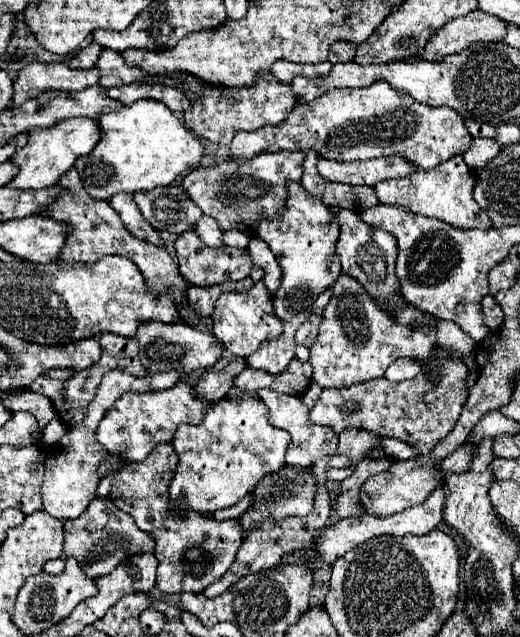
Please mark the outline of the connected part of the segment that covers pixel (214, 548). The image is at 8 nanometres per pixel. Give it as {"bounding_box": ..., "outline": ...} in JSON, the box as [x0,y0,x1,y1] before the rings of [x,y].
{"bounding_box":[110,443,244,593],"outline":[[[170,443],[158,445],[154,449],[154,453],[150,453],[150,457],[146,457],[140,463],[126,463],[116,473],[110,499],[114,501],[114,505],[118,509],[122,509],[124,513],[132,515],[134,521],[136,521],[136,525],[140,529],[146,529],[156,539],[156,549],[154,549],[154,555],[158,559],[156,587],[160,591],[164,591],[164,593],[184,593],[184,591],[202,593],[202,589],[206,589],[208,585],[212,585],[214,581],[218,581],[228,571],[228,567],[236,559],[236,551],[238,551],[244,535],[240,531],[238,521],[214,521],[214,519],[208,519],[202,513],[196,513],[196,511],[190,511],[190,509],[184,509],[184,507],[180,507],[180,513],[176,517],[172,517],[168,513],[170,509],[178,509],[178,505],[170,503],[166,499],[168,497],[168,483],[170,483],[170,479],[174,475],[176,463],[178,463],[178,457],[176,457],[172,445]]]}

